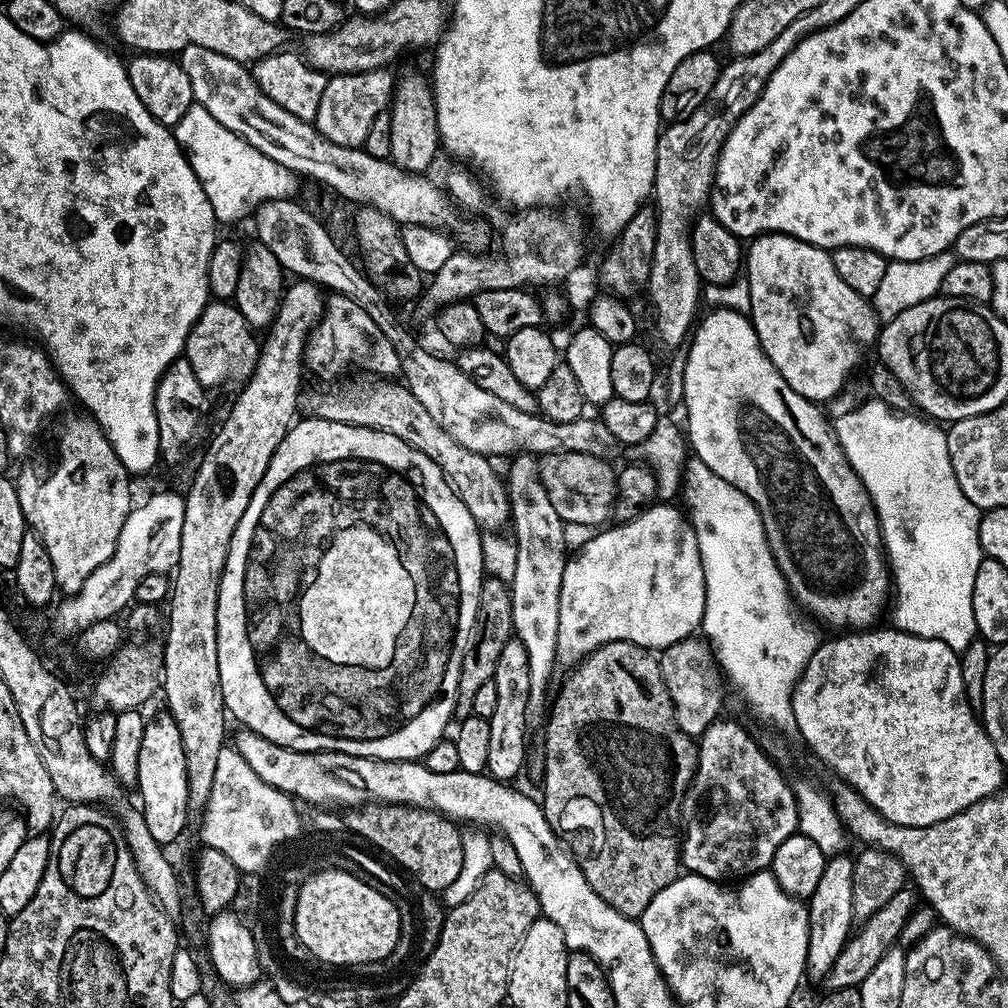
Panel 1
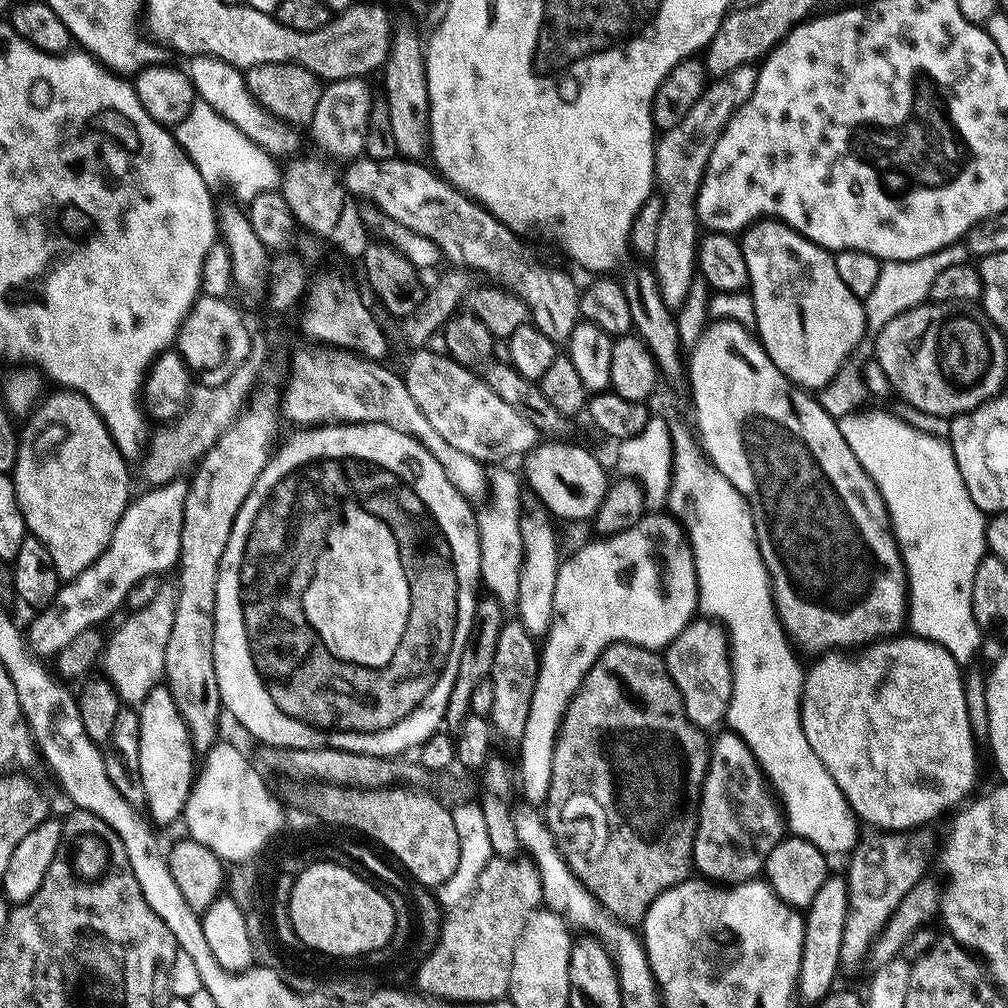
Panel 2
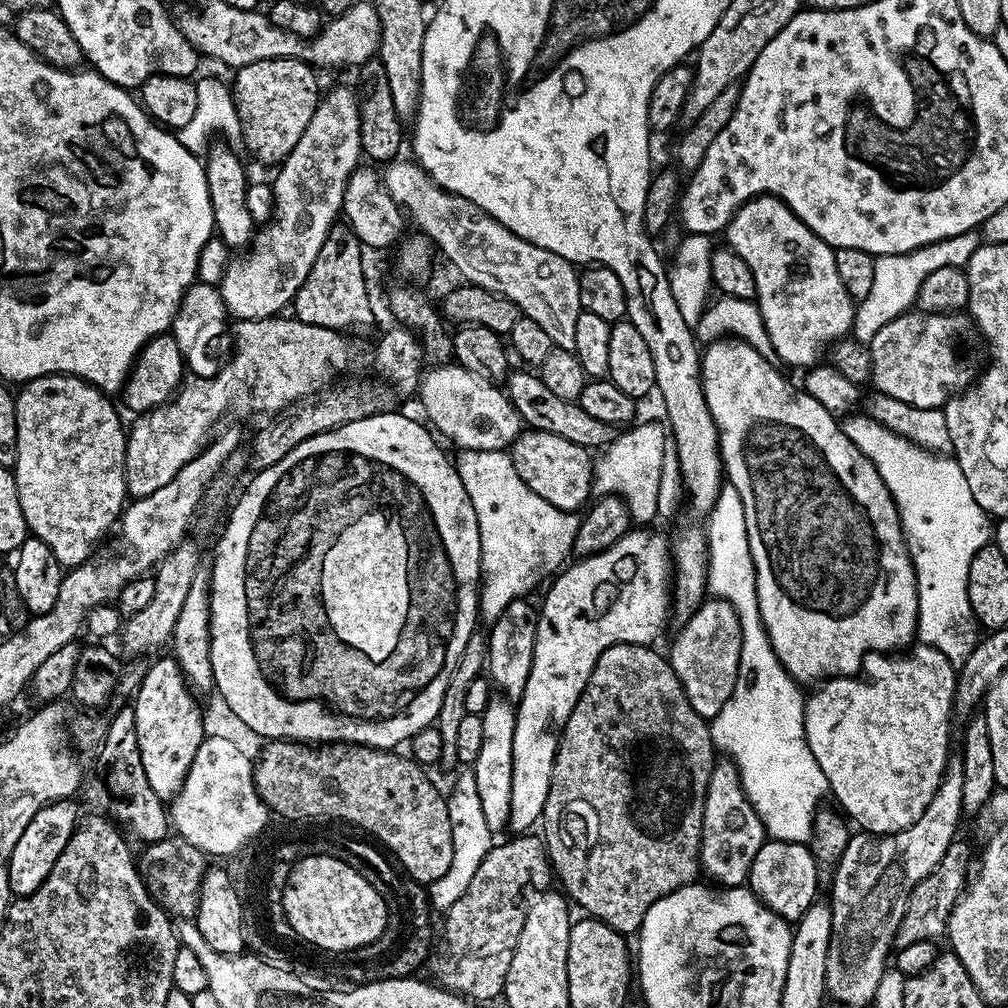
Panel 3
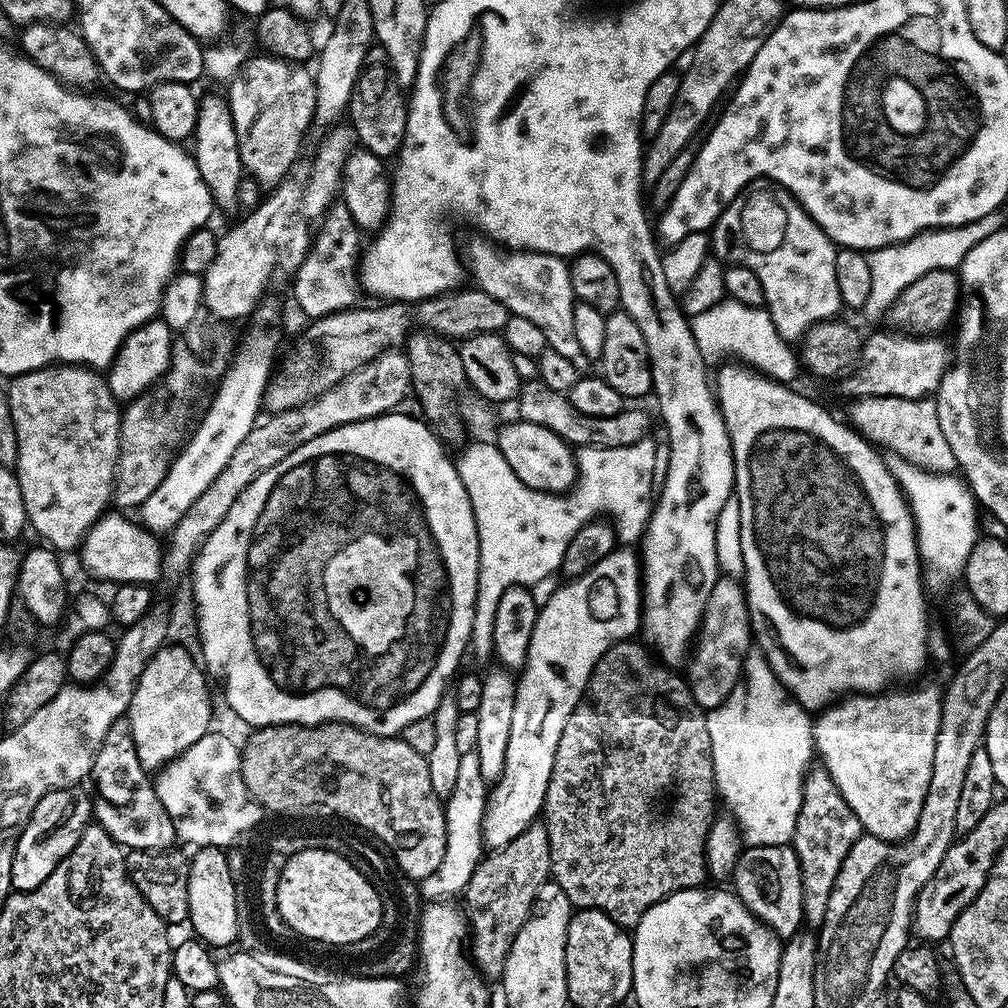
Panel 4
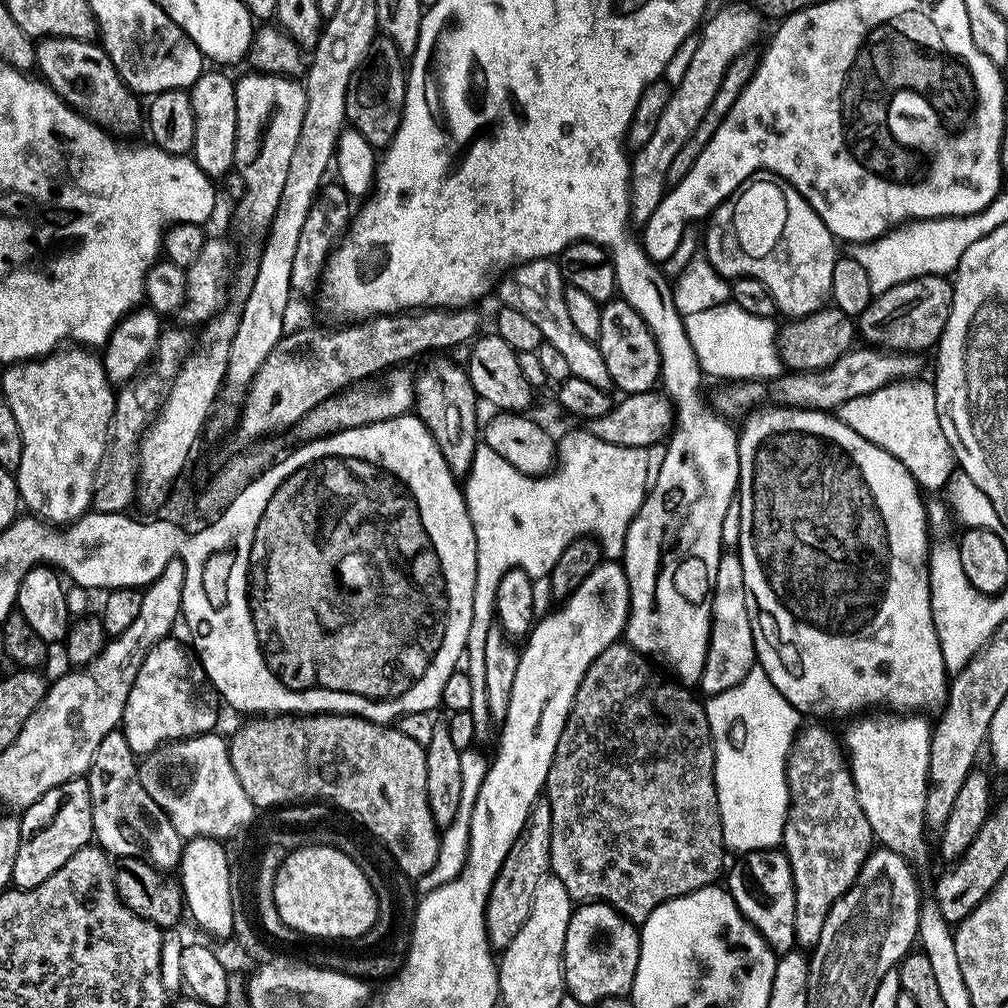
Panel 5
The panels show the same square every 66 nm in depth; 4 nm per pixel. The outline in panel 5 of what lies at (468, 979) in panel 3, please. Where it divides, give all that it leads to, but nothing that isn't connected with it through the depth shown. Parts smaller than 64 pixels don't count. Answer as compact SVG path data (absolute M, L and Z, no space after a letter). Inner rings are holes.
M537 799L536 805L532 807L532 813L528 816L528 821L524 824L524 829L520 832L520 837L514 842L510 854L506 854L506 862L502 862L498 878L488 895L488 909L486 910L486 922L488 923L488 941L492 943L493 949L503 950L514 942L518 930L526 922L526 918L532 909L534 902L534 890L544 880L550 872L550 838L552 837L552 811L547 799Z

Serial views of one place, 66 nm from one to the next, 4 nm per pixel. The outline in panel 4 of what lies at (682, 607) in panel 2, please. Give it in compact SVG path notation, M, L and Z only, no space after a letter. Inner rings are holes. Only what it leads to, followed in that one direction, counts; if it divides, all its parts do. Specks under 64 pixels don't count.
M628 546L617 547L616 551L611 552L598 566L594 566L586 574L569 579L568 584L564 584L548 601L539 605L536 621L534 622L534 634L530 634L530 650L528 651L528 662L524 665L518 676L516 685L516 701L514 702L514 723L510 726L510 743L506 748L506 766L502 772L502 778L491 789L488 797L488 808L484 811L484 843L489 849L499 850L505 848L522 830L529 828L531 824L541 815L546 798L546 790L550 782L550 774L554 770L554 754L558 750L558 738L562 738L562 730L566 730L566 722L570 714L578 706L578 702L584 697L584 688L588 684L588 679L592 677L592 668L610 650L615 644L628 642L633 639L632 636L641 631L642 628L642 583L640 584L640 560L632 553L633 549Z

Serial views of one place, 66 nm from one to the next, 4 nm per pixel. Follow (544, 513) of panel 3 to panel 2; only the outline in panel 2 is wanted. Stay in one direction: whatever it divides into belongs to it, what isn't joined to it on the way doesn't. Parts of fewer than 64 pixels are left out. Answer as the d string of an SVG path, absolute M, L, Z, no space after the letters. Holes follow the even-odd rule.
M496 466L491 469L490 495L478 512L478 527L480 530L480 580L483 587L484 584L488 587L491 595L495 596L496 601L501 606L512 606L515 605L518 598L518 574L520 573L520 564L524 560L524 546L522 544L522 534L520 533L520 517L522 515L522 504L520 508L521 481L518 479L518 476L518 481L516 481L515 474L507 472L504 468L507 467Z

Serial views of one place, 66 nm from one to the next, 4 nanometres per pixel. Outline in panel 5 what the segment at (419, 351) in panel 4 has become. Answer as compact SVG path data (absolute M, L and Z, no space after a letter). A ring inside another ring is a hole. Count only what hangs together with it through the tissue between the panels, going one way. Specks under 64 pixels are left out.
M444 358L429 359L429 364L421 370L420 377L415 377L414 412L420 417L426 430L430 430L438 450L442 450L442 458L446 458L446 466L450 466L452 475L464 478L474 462L476 446L482 440L482 424L476 421L478 397L467 371L461 365L459 368L452 360L440 359Z

